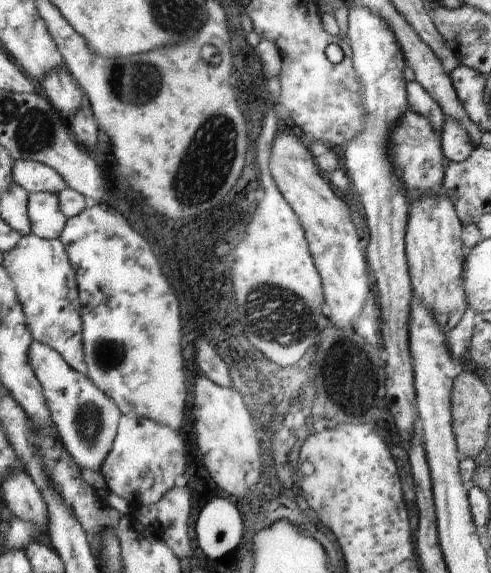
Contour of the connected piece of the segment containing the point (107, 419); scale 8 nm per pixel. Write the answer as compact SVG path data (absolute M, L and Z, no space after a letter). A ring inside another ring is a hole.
M32 341L28 350L28 359L44 388L51 420L55 422L59 441L63 443L66 451L81 470L99 471L111 450L123 416L116 401L101 388L97 388L97 384L90 381L84 373L73 370L68 361L49 345Z

